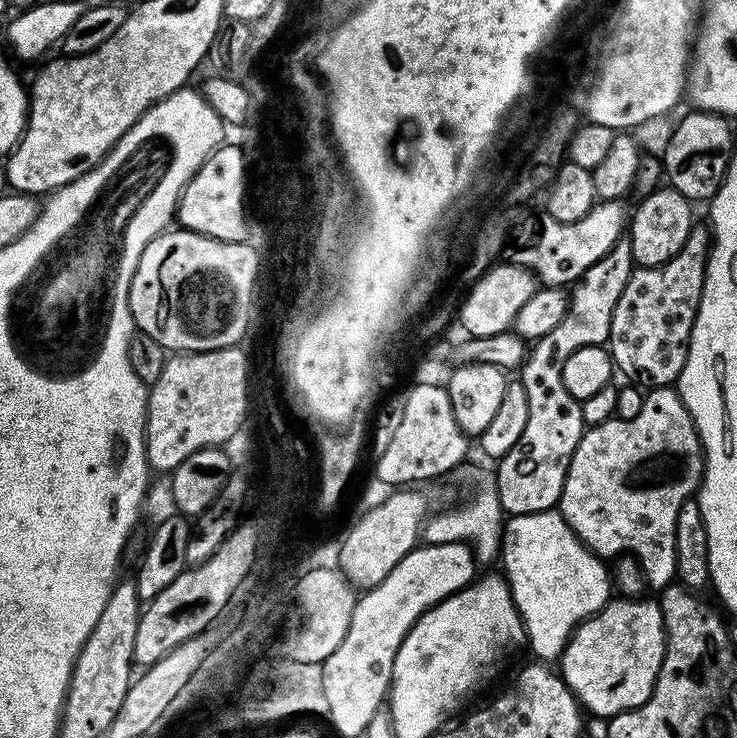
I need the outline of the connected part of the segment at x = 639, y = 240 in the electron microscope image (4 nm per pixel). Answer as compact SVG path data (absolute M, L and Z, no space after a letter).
M671 186L657 187L655 192L649 192L644 201L630 212L630 223L626 228L626 239L630 242L632 260L642 268L657 268L659 264L670 262L678 250L686 242L690 230L694 226L692 220L693 201L687 200L678 190Z

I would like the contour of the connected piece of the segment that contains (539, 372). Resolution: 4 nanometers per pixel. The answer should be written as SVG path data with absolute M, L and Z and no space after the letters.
M534 350L527 353L527 359L518 369L518 379L526 390L526 403L530 406L530 414L526 417L526 426L522 429L522 438L514 442L514 450L507 452L495 465L494 479L500 505L509 517L551 512L560 503L560 495L566 482L568 467L572 461L578 442L584 437L584 405L574 398L564 385L564 362L566 354L560 352L544 360L540 364L540 356Z

